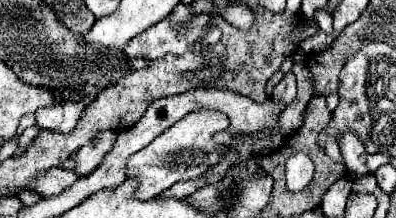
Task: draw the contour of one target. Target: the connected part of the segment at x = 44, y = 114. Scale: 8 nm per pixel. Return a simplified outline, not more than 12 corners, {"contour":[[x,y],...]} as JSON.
{"contour":[[67,100],[35,112],[37,128],[71,132],[83,104]]}

